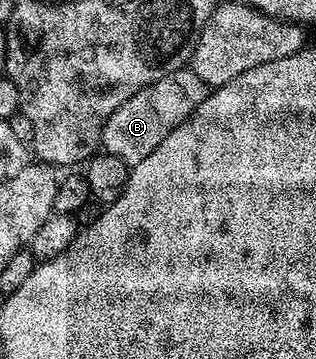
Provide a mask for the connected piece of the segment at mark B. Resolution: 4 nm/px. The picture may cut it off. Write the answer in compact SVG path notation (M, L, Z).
M188 66L158 78L158 82L150 82L150 86L138 90L134 98L126 98L126 102L122 102L122 106L110 114L100 135L103 151L114 154L114 158L122 158L122 162L129 166L142 162L142 158L151 154L158 147L158 142L170 134L170 130L182 126L182 122L186 122L186 118L190 118L190 114L202 106L209 91L208 85Z

